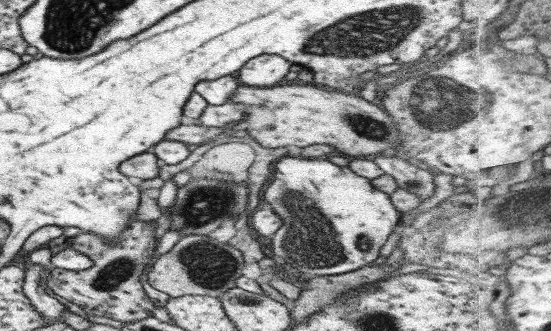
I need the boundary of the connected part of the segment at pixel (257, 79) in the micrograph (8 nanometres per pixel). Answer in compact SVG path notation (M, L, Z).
M258 55L238 71L238 79L250 87L267 88L278 85L288 73L291 63L278 55Z

